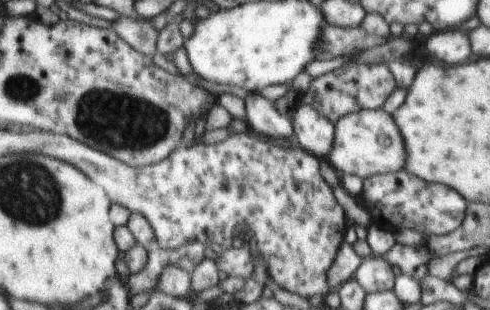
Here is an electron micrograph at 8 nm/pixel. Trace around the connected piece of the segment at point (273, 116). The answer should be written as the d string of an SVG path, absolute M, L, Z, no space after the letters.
M249 91L243 102L245 121L249 123L253 132L266 134L266 138L274 140L292 140L293 128L290 117L278 113L272 102L256 94L256 91Z

